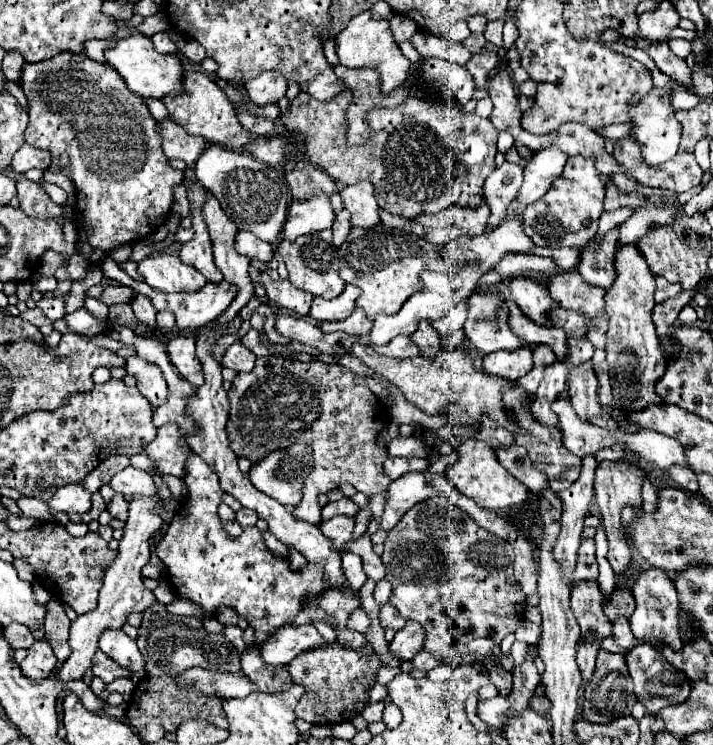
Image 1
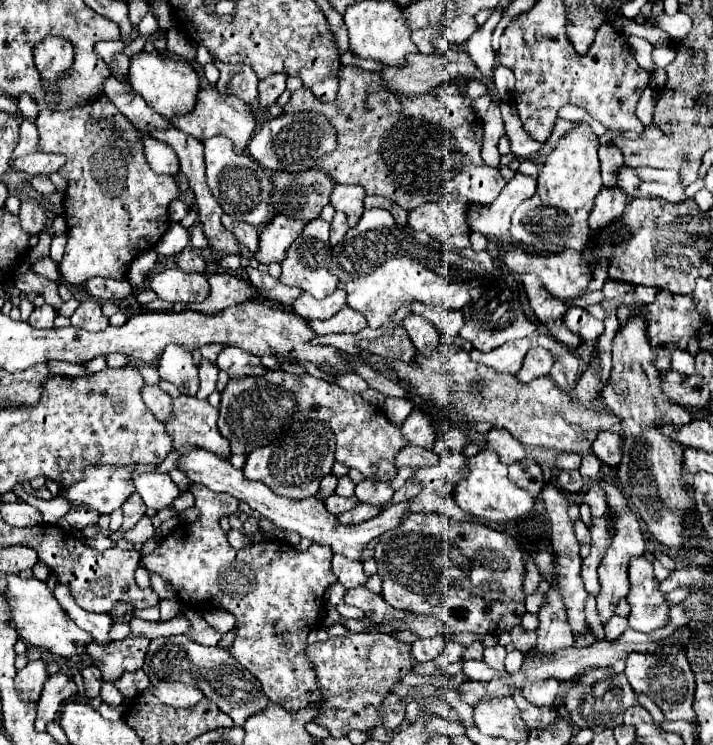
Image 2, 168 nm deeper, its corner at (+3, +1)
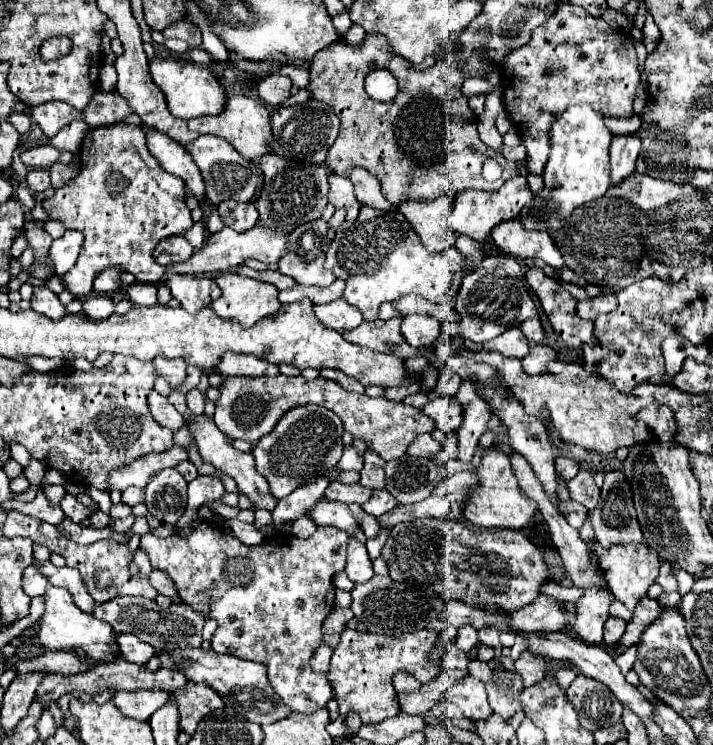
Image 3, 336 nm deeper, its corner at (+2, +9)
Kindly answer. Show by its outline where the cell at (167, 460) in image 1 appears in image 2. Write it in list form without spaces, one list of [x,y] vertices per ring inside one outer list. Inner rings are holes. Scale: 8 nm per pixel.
[[[186,446],[184,452],[180,452],[176,468],[182,470],[190,478],[190,482],[204,484],[214,492],[228,492],[234,498],[248,502],[252,510],[258,510],[262,516],[272,520],[278,528],[282,528],[286,532],[296,532],[302,538],[312,540],[314,544],[328,546],[328,548],[332,548],[332,552],[336,550],[338,554],[344,554],[350,560],[360,560],[362,550],[368,546],[368,542],[372,538],[378,538],[380,534],[394,530],[398,526],[398,522],[404,518],[404,510],[406,510],[406,504],[394,504],[394,506],[382,510],[382,514],[378,514],[372,520],[366,520],[366,522],[356,524],[356,526],[342,526],[334,514],[328,514],[328,510],[324,508],[324,502],[320,498],[312,496],[312,498],[304,498],[304,500],[296,500],[296,502],[290,498],[280,498],[280,496],[272,494],[272,490],[268,486],[264,486],[262,482],[246,480],[242,476],[242,470],[232,468],[230,462],[218,458],[216,454],[212,454],[208,450]]]

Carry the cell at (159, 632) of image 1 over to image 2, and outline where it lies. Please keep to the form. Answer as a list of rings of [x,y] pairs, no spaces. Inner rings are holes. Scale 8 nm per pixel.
[[[186,634],[150,640],[142,670],[152,684],[160,684],[166,680],[196,684],[206,696],[212,698],[212,702],[222,712],[226,712],[234,720],[236,726],[242,726],[250,714],[264,710],[268,704],[268,698],[262,694],[260,682],[246,668],[242,668],[232,654],[228,654],[228,648],[200,646],[198,642],[192,642]]]

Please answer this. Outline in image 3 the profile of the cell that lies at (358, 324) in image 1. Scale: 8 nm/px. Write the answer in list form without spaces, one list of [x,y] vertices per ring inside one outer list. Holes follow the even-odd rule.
[[[343,298],[333,300],[329,304],[315,304],[313,312],[325,328],[337,330],[339,334],[343,334],[345,330],[353,330],[363,322],[361,312],[347,304]]]

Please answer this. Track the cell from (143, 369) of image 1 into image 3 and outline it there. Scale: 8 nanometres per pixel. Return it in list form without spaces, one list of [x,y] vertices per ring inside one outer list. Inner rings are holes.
[[[155,390],[149,394],[149,410],[157,424],[161,424],[173,432],[177,432],[185,424],[183,416],[175,410],[175,406],[165,396],[157,394]]]

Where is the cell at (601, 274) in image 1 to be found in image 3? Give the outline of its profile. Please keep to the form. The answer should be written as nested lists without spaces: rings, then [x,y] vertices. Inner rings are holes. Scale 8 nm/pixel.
[[[633,134],[613,136],[611,140],[611,184],[619,184],[623,178],[635,172],[641,140]]]

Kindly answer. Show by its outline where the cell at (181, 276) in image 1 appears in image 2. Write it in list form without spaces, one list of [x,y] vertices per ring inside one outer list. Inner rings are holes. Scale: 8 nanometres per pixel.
[[[166,268],[160,272],[152,272],[148,276],[150,288],[168,302],[202,302],[208,292],[208,280],[204,274],[184,272],[176,268]]]

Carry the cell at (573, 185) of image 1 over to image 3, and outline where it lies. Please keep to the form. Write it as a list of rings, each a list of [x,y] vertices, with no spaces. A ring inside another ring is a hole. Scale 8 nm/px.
[[[571,106],[567,108],[549,128],[551,154],[543,172],[545,188],[539,192],[529,206],[521,210],[519,220],[525,228],[551,230],[561,228],[563,218],[567,218],[575,208],[585,202],[601,198],[609,188],[609,142],[611,132],[603,124],[603,116],[591,106]]]

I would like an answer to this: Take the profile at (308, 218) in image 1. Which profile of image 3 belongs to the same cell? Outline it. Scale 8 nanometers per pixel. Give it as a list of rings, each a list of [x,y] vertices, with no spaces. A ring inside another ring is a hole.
[[[255,226],[255,228],[247,230],[247,232],[235,232],[231,228],[223,228],[221,232],[211,234],[209,240],[199,250],[193,250],[193,258],[189,258],[189,262],[171,264],[169,272],[173,272],[173,274],[189,274],[189,276],[225,272],[227,268],[239,266],[249,258],[261,260],[265,264],[271,264],[271,262],[277,262],[287,252],[285,242],[287,242],[287,234],[279,234],[279,232],[273,232],[269,228]]]

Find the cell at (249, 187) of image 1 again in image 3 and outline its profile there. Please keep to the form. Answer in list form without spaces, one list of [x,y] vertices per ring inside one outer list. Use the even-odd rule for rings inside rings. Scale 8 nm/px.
[[[199,136],[193,142],[189,142],[187,152],[195,160],[195,164],[201,170],[205,192],[211,204],[219,204],[223,200],[239,200],[239,202],[251,202],[251,198],[257,194],[259,182],[261,182],[261,168],[257,162],[249,162],[241,158],[241,154],[223,138],[219,136]]]

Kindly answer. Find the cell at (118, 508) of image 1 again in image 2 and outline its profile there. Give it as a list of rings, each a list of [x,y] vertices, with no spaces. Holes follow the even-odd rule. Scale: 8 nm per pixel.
[[[132,494],[124,504],[122,504],[122,512],[124,512],[124,524],[120,528],[120,532],[132,530],[136,526],[136,522],[144,516],[146,506],[142,502],[142,498],[138,494]]]

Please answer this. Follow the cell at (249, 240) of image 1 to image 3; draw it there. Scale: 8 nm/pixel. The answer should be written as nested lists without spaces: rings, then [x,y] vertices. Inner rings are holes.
[[[225,200],[225,202],[221,202],[221,204],[217,206],[217,210],[219,210],[223,222],[225,222],[229,228],[237,230],[237,232],[245,232],[245,230],[253,228],[253,226],[257,224],[257,218],[259,218],[259,214],[257,214],[253,202],[247,202],[247,204],[245,204],[245,202]]]

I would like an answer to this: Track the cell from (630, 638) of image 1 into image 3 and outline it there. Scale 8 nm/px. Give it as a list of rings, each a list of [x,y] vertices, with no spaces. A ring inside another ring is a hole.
[[[609,618],[609,620],[605,622],[603,644],[605,644],[607,648],[611,648],[613,644],[617,644],[617,642],[619,642],[619,638],[623,636],[625,628],[627,628],[627,622],[625,622],[625,620],[621,620],[621,618]]]

